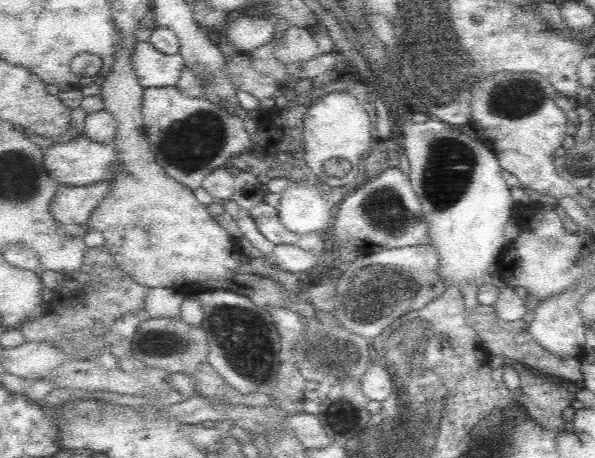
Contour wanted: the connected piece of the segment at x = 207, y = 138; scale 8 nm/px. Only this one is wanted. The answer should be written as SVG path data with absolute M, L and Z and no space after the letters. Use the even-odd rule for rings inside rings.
M146 88L141 103L144 133L149 148L164 171L194 191L201 187L204 177L213 169L222 168L230 159L251 145L251 135L244 128L242 118L205 99L187 97L176 88Z

